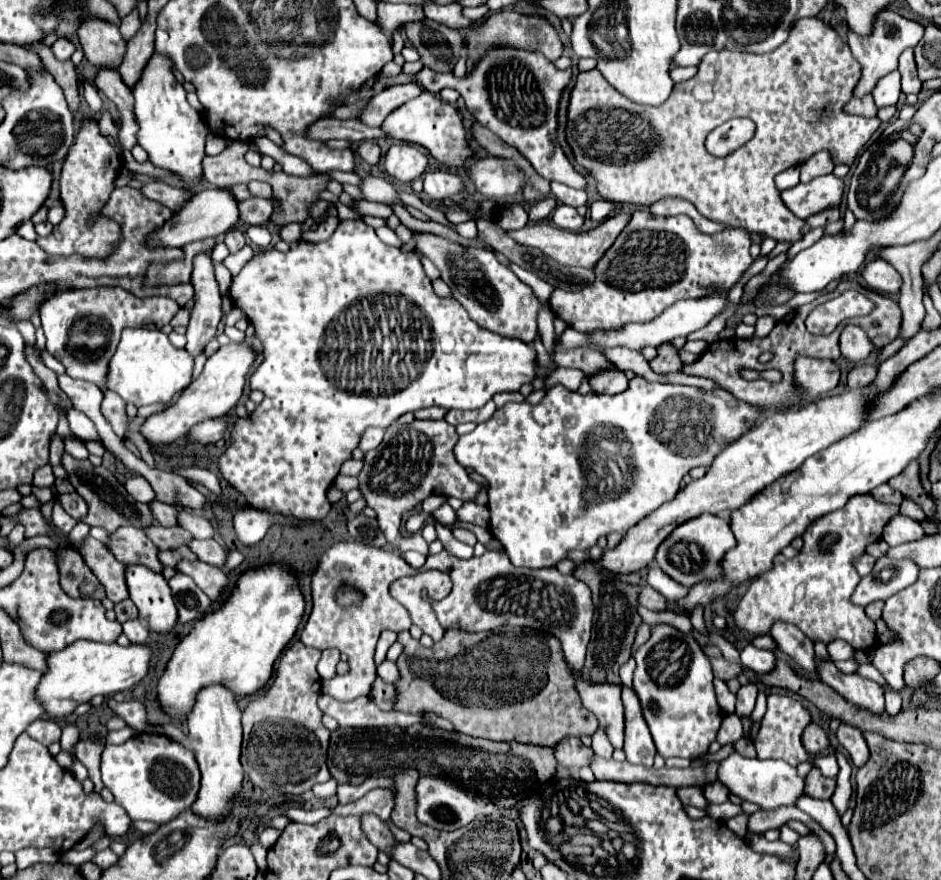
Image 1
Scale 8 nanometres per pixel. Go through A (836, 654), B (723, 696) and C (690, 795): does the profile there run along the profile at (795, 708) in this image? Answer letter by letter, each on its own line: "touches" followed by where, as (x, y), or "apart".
A: apart
B: apart
C: apart

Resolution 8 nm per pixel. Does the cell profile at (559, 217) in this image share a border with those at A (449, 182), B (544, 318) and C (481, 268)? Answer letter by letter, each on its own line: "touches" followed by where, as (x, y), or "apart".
A: apart
B: apart
C: apart

